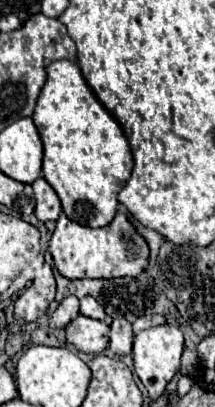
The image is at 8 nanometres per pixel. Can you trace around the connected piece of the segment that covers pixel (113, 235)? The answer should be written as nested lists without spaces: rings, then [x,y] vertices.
[[[64,213],[56,221],[56,229],[48,243],[48,251],[54,257],[56,269],[66,279],[114,279],[114,277],[138,277],[150,259],[150,249],[144,237],[128,221],[124,213],[116,213],[110,225],[92,229],[70,221]]]

